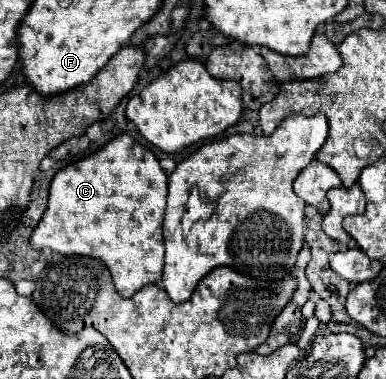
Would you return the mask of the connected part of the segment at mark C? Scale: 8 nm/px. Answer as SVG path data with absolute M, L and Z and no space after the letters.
M118 135L96 153L70 163L50 183L48 207L32 231L34 249L52 249L62 255L102 259L122 297L162 279L164 239L162 219L168 197L168 175L154 153L130 135Z

